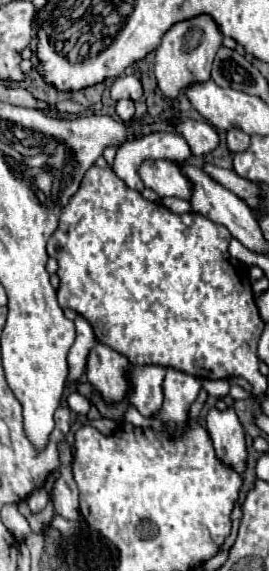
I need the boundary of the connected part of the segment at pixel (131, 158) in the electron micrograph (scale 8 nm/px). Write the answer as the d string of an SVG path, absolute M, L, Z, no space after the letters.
M152 132L138 140L124 142L118 148L112 170L128 186L142 186L142 180L138 178L138 166L146 158L164 158L172 162L184 162L190 156L192 156L192 150L188 142L184 140L184 136L176 132Z

